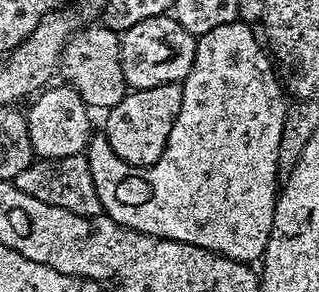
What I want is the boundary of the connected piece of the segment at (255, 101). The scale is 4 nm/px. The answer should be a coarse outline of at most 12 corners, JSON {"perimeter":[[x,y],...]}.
{"perimeter":[[245,21],[197,38],[160,159],[84,154],[102,212],[254,263],[288,104]]}

